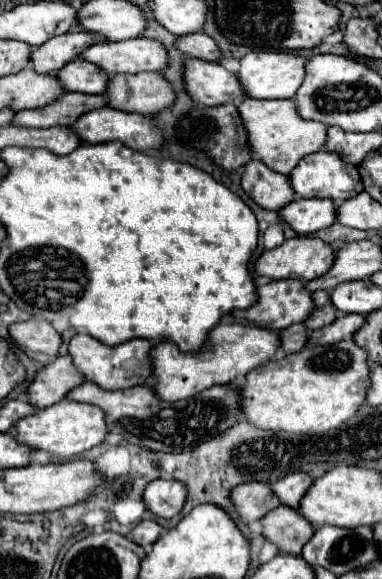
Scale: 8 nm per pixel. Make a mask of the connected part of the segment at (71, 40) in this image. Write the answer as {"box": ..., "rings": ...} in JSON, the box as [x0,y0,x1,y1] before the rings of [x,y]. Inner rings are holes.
{"box":[30,30,104,74],"rings":[[[72,30],[62,36],[54,36],[48,42],[44,42],[42,46],[34,48],[30,64],[38,74],[58,72],[66,62],[70,62],[70,58],[80,56],[86,46],[90,46],[92,42],[102,42],[102,40],[104,38],[100,38],[96,34]]]}

